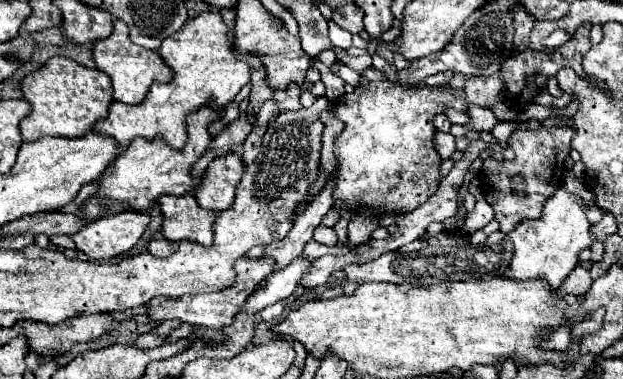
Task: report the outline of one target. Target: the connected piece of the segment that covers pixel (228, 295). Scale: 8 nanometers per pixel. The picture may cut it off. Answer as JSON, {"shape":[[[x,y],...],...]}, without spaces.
{"shape":[[[241,257],[235,265],[237,271],[237,281],[229,287],[229,289],[221,289],[217,293],[205,293],[205,295],[189,295],[189,297],[155,297],[149,301],[149,317],[157,319],[157,321],[165,321],[165,319],[181,319],[189,325],[195,327],[211,327],[211,329],[223,329],[227,325],[233,323],[235,313],[239,311],[239,307],[253,295],[253,291],[257,289],[257,285],[275,269],[275,261],[269,257],[259,257],[259,259],[251,259],[251,257]]]}

